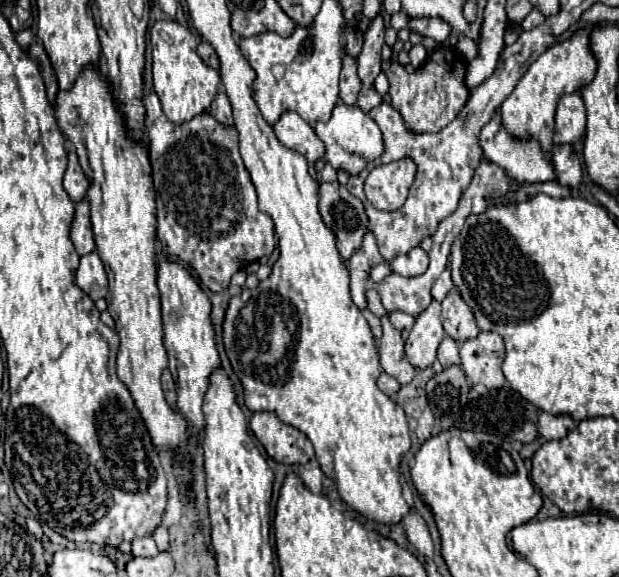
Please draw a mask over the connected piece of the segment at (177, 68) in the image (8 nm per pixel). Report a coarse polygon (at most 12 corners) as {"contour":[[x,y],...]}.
{"contour":[[150,27],[154,89],[178,125],[206,111],[220,73],[196,31]]}

